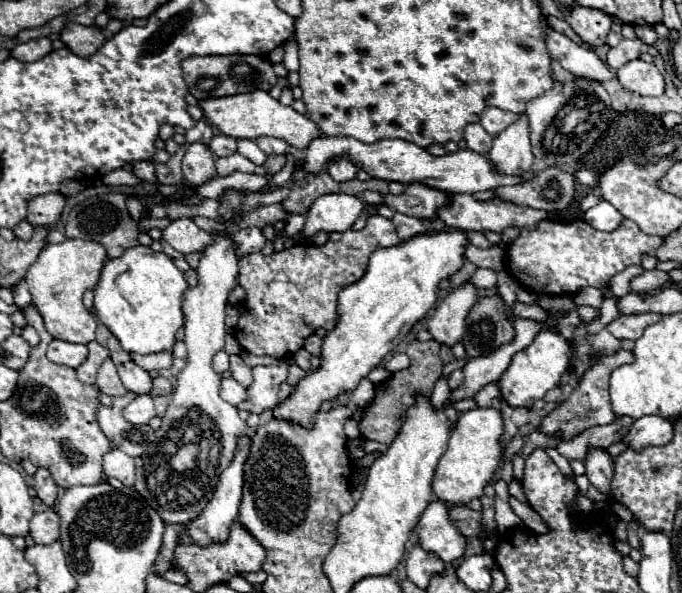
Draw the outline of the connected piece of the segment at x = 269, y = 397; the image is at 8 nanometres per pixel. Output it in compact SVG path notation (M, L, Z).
M254 366L254 382L248 388L248 400L252 402L252 412L262 414L280 404L278 388L288 376L288 366Z

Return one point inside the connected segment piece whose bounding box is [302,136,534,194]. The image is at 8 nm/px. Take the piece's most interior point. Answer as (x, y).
(462, 171)

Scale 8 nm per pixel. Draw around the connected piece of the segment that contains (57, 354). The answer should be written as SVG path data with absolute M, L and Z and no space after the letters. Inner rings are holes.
M54 338L48 346L46 356L54 364L64 364L64 366L70 366L70 368L78 368L86 360L88 348L84 344L70 344L70 342Z

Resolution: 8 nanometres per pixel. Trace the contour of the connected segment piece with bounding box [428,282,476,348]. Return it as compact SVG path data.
M464 282L444 298L428 320L428 332L432 338L448 348L462 340L466 328L466 316L476 304L476 288L470 282Z

